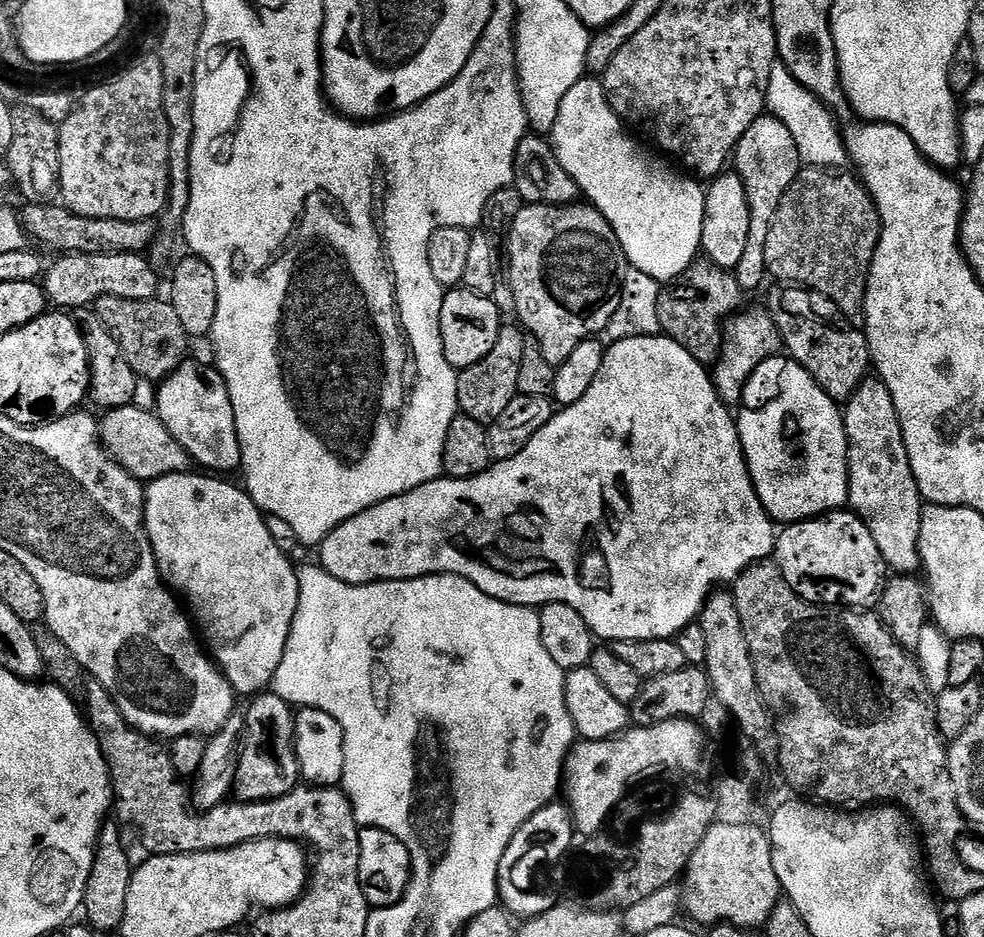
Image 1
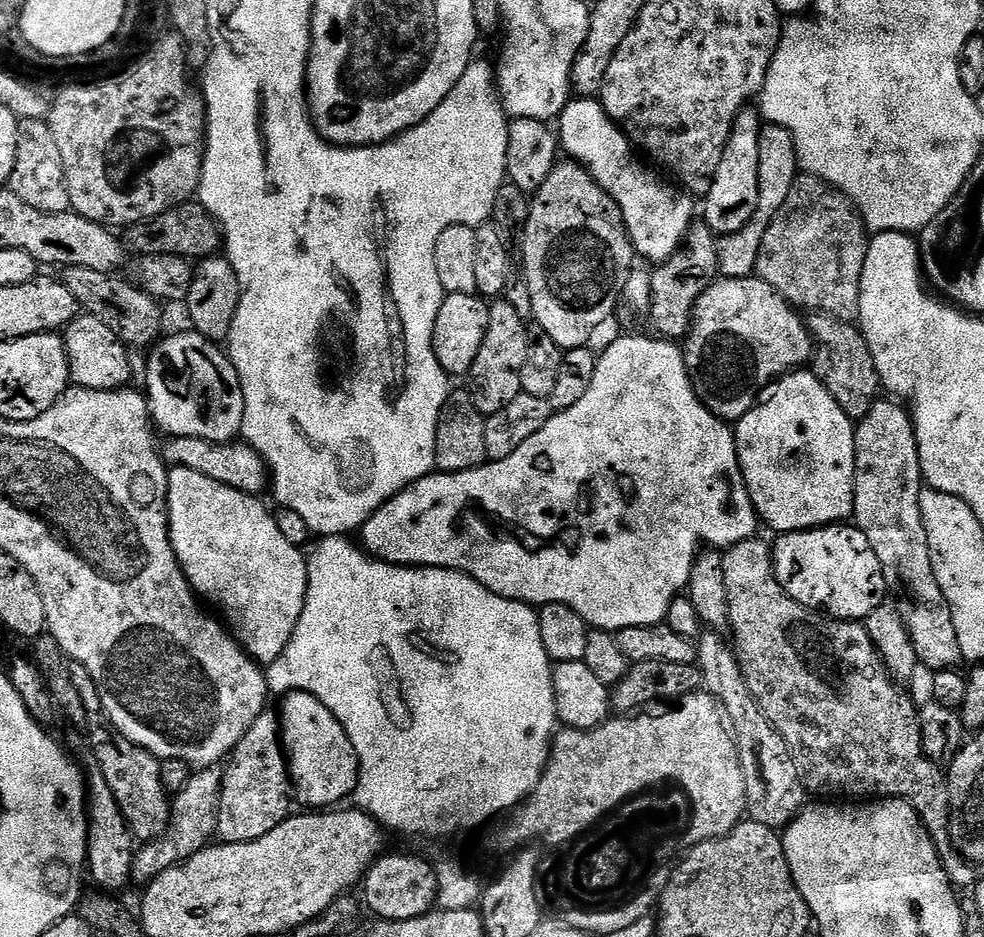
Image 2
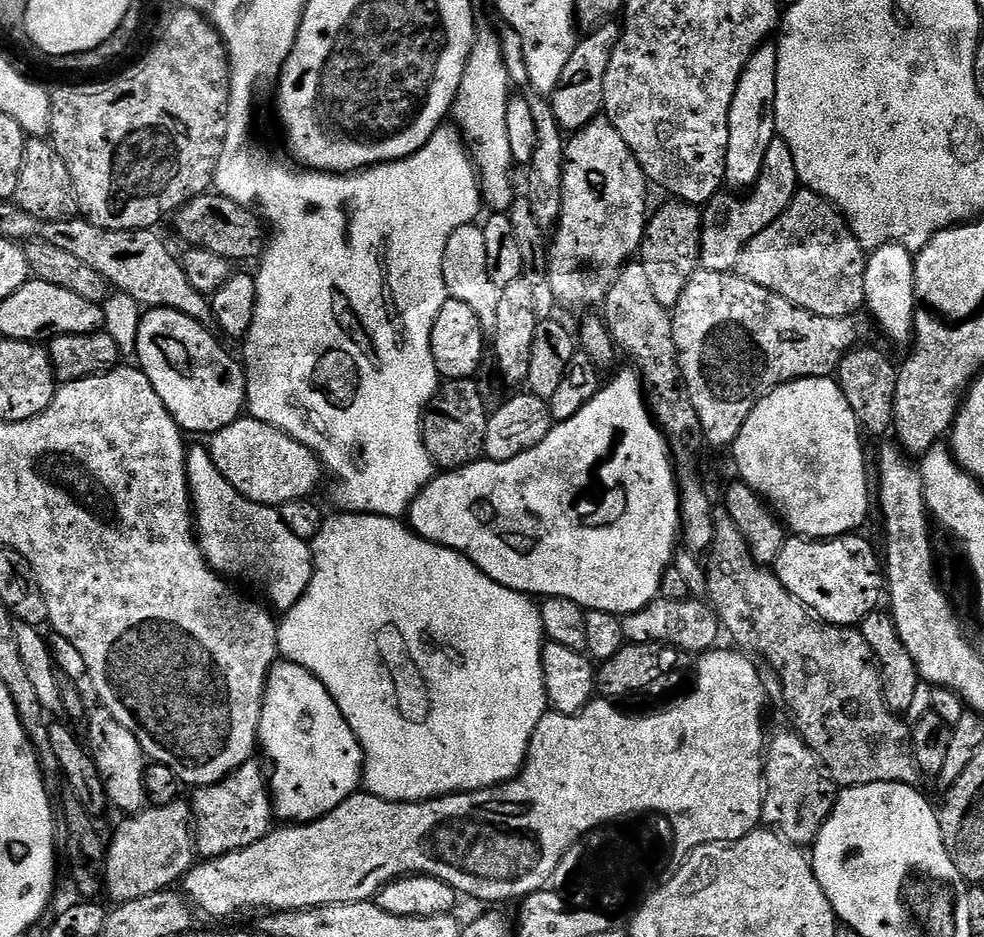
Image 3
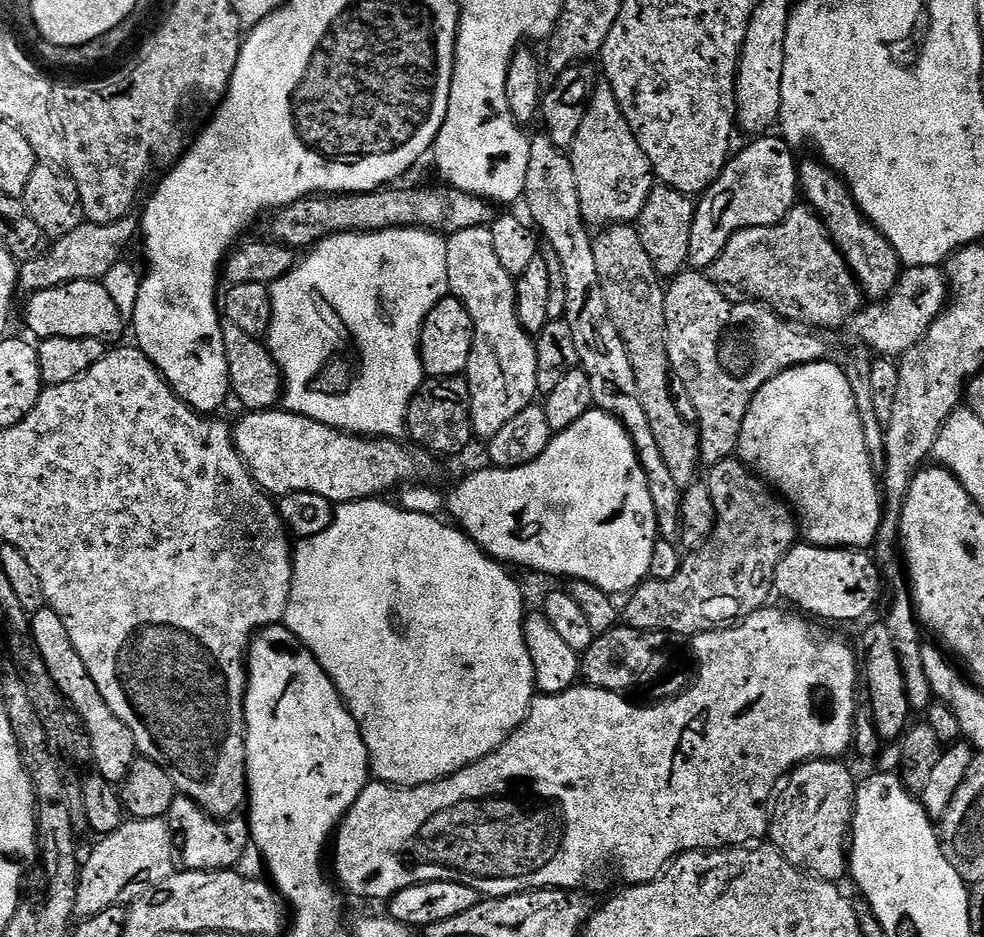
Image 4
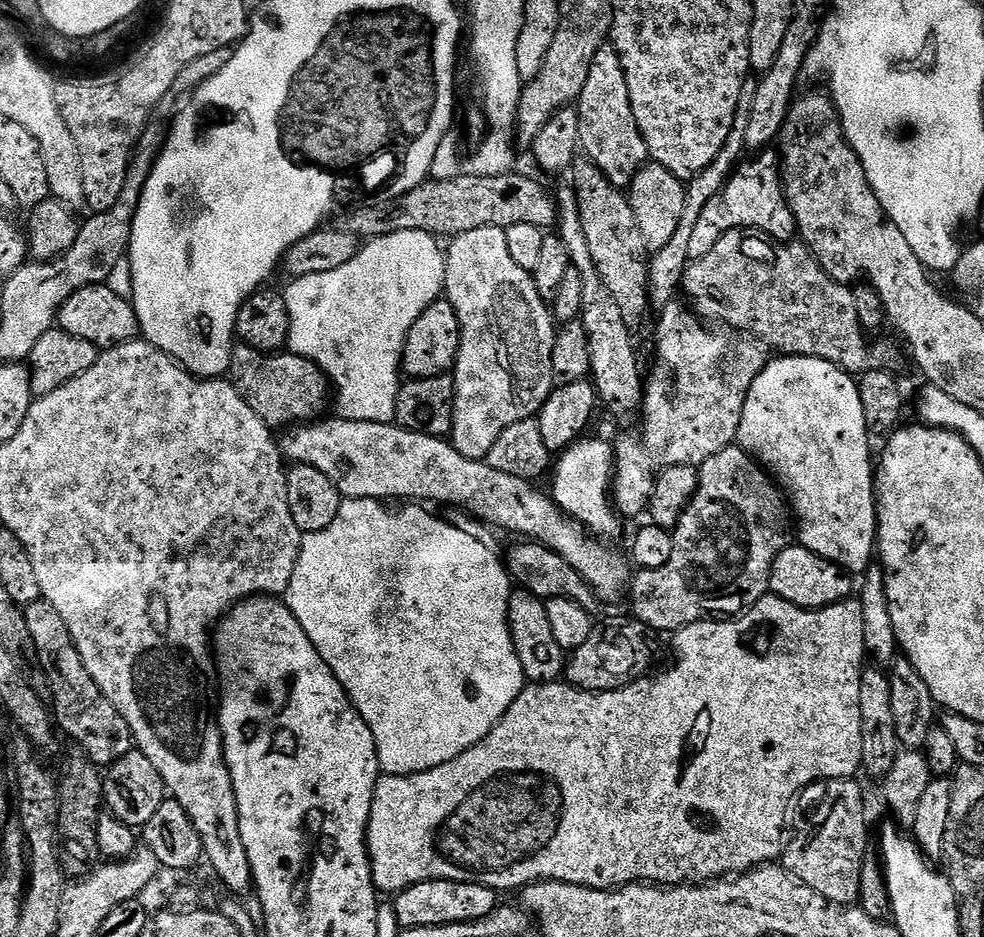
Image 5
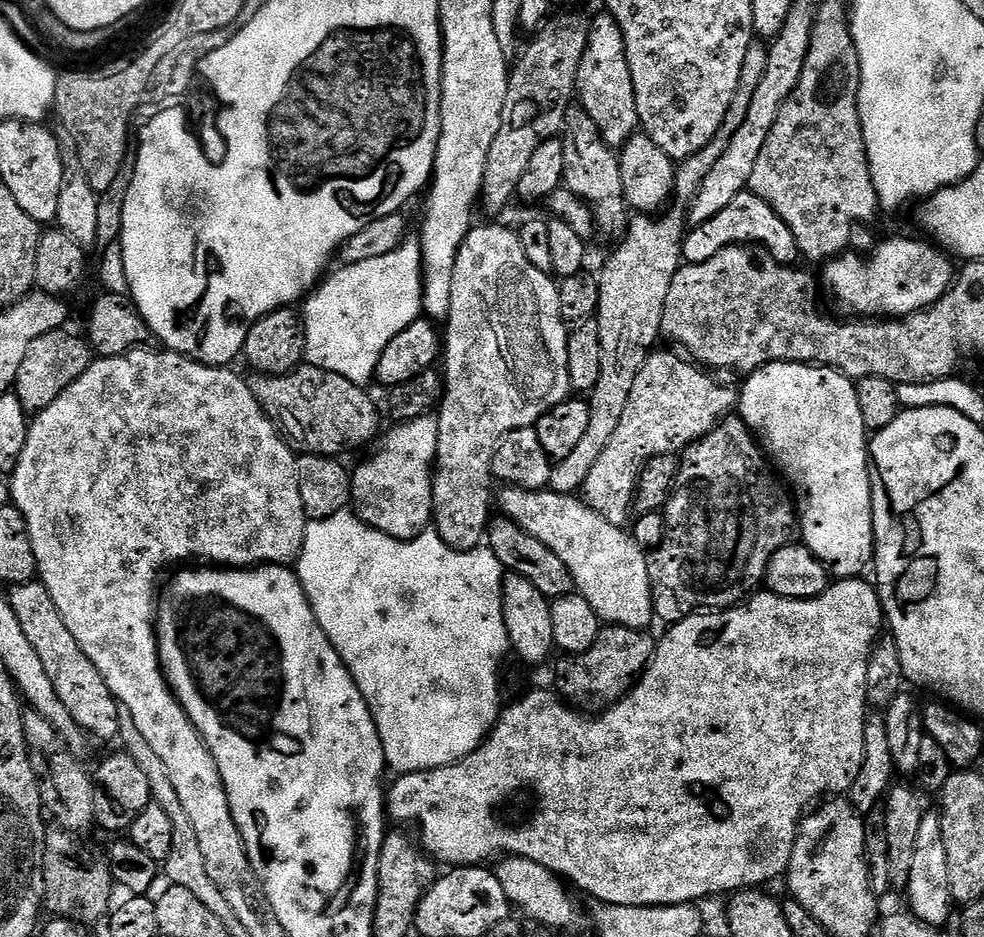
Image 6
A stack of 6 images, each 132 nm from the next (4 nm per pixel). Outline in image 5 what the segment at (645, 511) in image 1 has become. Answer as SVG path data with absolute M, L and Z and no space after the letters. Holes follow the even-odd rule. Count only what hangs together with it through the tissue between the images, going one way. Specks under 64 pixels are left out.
M581 438L571 448L565 448L559 459L555 461L554 471L551 473L551 476L553 476L550 496L565 514L571 516L573 520L578 521L580 524L585 525L589 533L595 534L600 538L605 538L604 536L616 536L620 532L620 523L622 523L622 520L614 511L610 499L612 473L614 471L614 448L611 443L607 444L604 440L588 439Z

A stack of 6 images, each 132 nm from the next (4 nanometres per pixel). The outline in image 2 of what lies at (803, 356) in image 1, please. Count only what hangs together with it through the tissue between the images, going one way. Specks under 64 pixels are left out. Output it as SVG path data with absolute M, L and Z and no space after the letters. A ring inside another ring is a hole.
M812 314L806 323L814 337L814 371L822 386L830 390L834 402L842 406L842 410L854 422L870 414L882 392L880 375L874 366L874 354L870 354L870 346L866 346L866 338L855 323L838 320L835 316Z

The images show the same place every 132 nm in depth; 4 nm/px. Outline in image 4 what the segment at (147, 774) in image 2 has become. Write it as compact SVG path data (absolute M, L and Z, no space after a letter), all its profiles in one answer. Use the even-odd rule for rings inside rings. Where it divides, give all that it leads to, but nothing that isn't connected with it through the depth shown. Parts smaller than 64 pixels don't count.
M50 607L31 613L30 640L34 645L36 652L46 662L46 670L50 670L50 678L54 678L54 686L63 694L68 702L68 707L76 712L81 722L85 724L86 734L90 738L90 744L93 746L93 760L95 771L106 782L114 786L124 783L130 766L138 759L134 734L106 706L106 698L94 686L94 678L90 678L90 670L86 670L86 662L78 655L78 650L74 650L74 642L70 642L70 634L66 631L66 625L62 623L62 618Z

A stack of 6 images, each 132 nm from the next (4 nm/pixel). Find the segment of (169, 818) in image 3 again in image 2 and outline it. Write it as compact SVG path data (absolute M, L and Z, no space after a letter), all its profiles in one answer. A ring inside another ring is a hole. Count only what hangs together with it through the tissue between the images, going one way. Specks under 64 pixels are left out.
M219 767L196 768L190 782L186 782L186 786L182 786L182 790L175 793L171 801L172 819L167 833L145 843L135 853L134 872L137 877L141 876L141 881L147 882L159 872L176 867L213 843L218 826L218 802L223 777L224 773Z

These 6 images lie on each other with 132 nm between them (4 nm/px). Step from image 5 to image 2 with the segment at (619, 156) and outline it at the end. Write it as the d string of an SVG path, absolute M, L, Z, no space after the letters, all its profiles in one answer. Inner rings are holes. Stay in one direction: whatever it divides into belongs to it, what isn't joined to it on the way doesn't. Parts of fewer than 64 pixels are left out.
M557 163L556 168L542 182L542 186L531 197L529 218L522 229L524 236L524 272L522 278L530 290L533 303L531 319L540 324L547 336L563 350L582 348L588 339L607 322L613 319L619 306L627 279L633 272L638 253L628 237L628 227L622 210L614 198L602 188L580 164Z

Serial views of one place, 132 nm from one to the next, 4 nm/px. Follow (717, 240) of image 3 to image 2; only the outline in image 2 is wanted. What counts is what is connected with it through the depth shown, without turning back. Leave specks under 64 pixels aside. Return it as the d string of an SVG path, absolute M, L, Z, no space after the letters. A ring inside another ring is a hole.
M768 124L760 129L760 150L758 184L758 210L754 218L738 234L725 236L718 243L718 266L723 278L746 278L753 275L758 262L758 254L762 246L762 238L770 226L770 222L782 210L786 198L790 198L790 190L794 186L798 175L796 163L796 147L794 135L781 124Z

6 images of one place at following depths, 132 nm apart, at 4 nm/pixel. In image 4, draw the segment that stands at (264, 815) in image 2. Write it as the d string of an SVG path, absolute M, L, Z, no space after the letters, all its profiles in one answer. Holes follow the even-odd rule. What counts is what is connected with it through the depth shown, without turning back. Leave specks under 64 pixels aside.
M178 794L166 819L175 855L187 871L226 872L235 869L244 851L250 848L247 819L214 817L189 796Z

